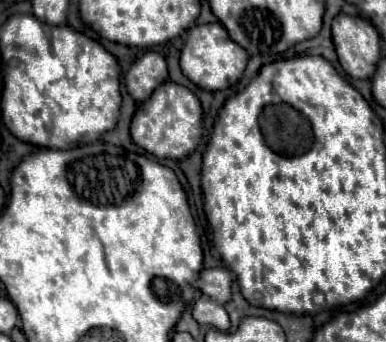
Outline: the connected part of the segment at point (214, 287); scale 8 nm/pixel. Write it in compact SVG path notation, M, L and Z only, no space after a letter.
M205 268L199 274L197 288L219 304L225 304L231 298L231 282L233 274L227 268Z

